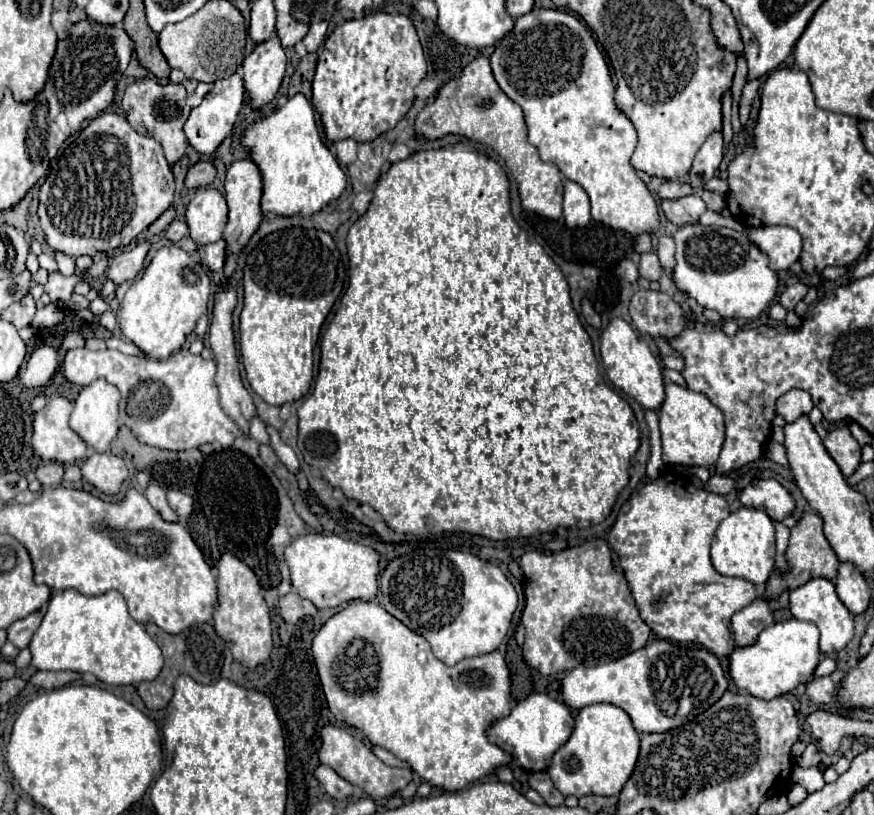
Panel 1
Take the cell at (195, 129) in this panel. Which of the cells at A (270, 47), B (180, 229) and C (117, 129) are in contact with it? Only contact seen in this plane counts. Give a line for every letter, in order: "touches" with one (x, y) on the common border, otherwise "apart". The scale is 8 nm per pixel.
A: touches (244, 88)
B: apart
C: apart

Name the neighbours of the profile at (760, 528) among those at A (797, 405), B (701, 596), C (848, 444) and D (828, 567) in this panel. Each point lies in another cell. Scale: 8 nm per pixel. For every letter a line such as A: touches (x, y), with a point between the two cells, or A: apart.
A: apart
B: touches (713, 565)
C: apart
D: touches (767, 578)

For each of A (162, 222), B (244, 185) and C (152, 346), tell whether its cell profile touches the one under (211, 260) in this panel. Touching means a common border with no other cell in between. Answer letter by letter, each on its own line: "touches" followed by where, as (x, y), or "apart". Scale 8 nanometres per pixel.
A: apart
B: touches (226, 256)
C: touches (203, 265)

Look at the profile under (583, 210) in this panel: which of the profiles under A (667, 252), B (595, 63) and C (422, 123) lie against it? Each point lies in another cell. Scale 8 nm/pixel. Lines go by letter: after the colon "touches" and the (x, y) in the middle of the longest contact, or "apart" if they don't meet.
A: apart
B: touches (585, 192)
C: touches (562, 198)

